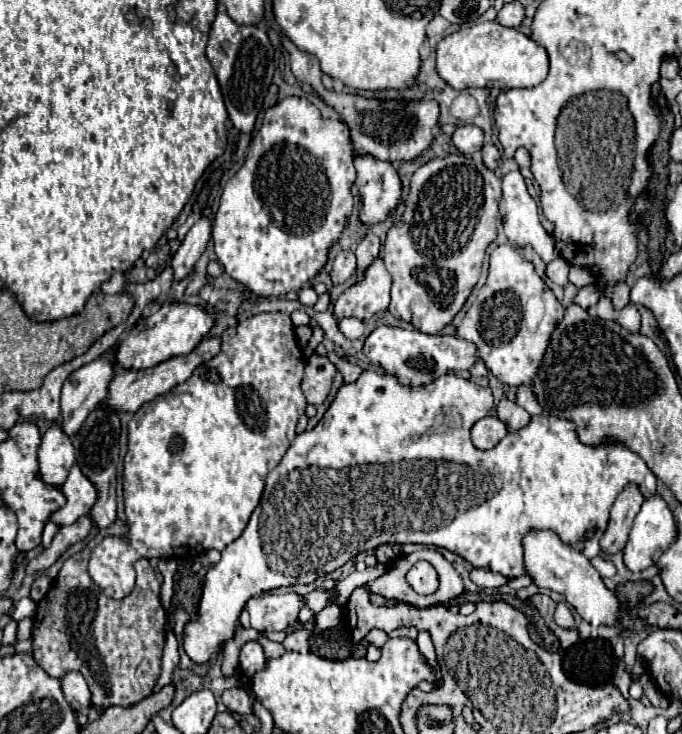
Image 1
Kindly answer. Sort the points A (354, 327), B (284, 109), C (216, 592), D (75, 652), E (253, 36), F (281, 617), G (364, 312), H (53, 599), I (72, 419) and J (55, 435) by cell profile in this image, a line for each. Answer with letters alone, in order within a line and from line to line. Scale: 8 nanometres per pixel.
A
B
C
D H
E
F
G
I
J

